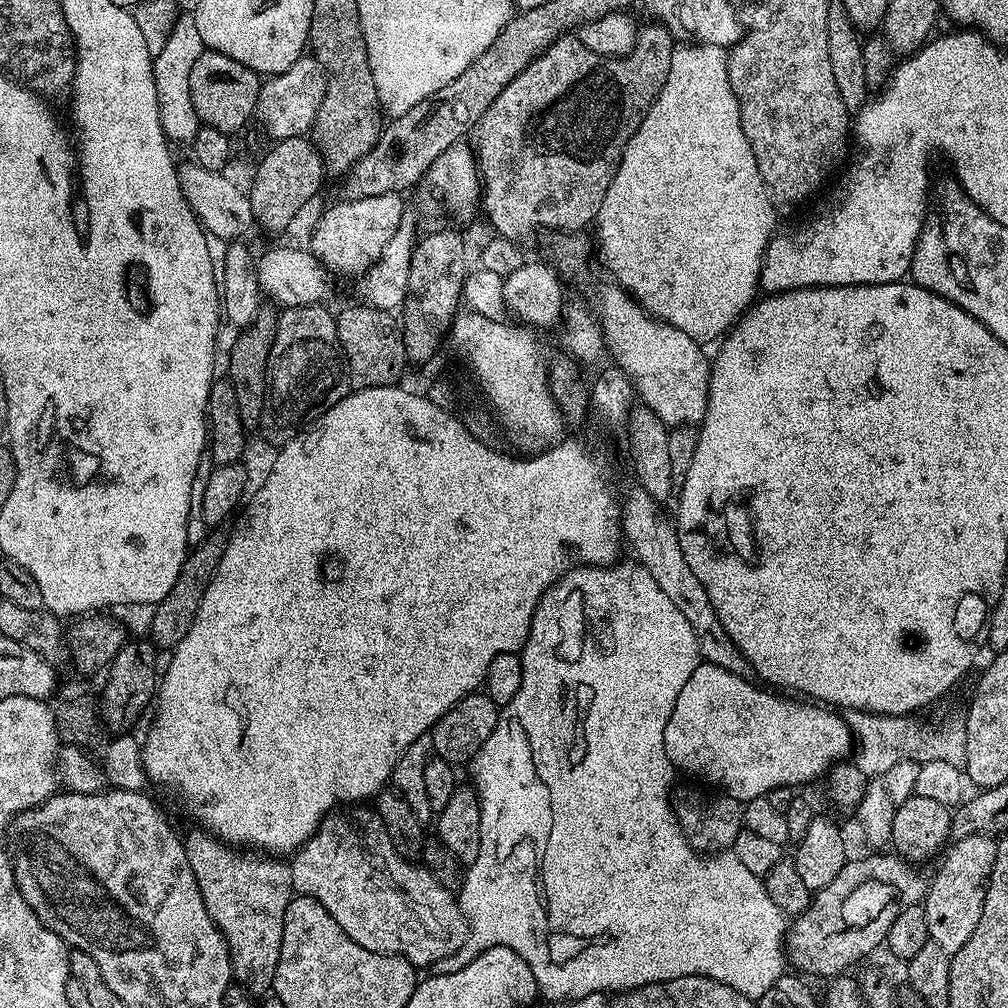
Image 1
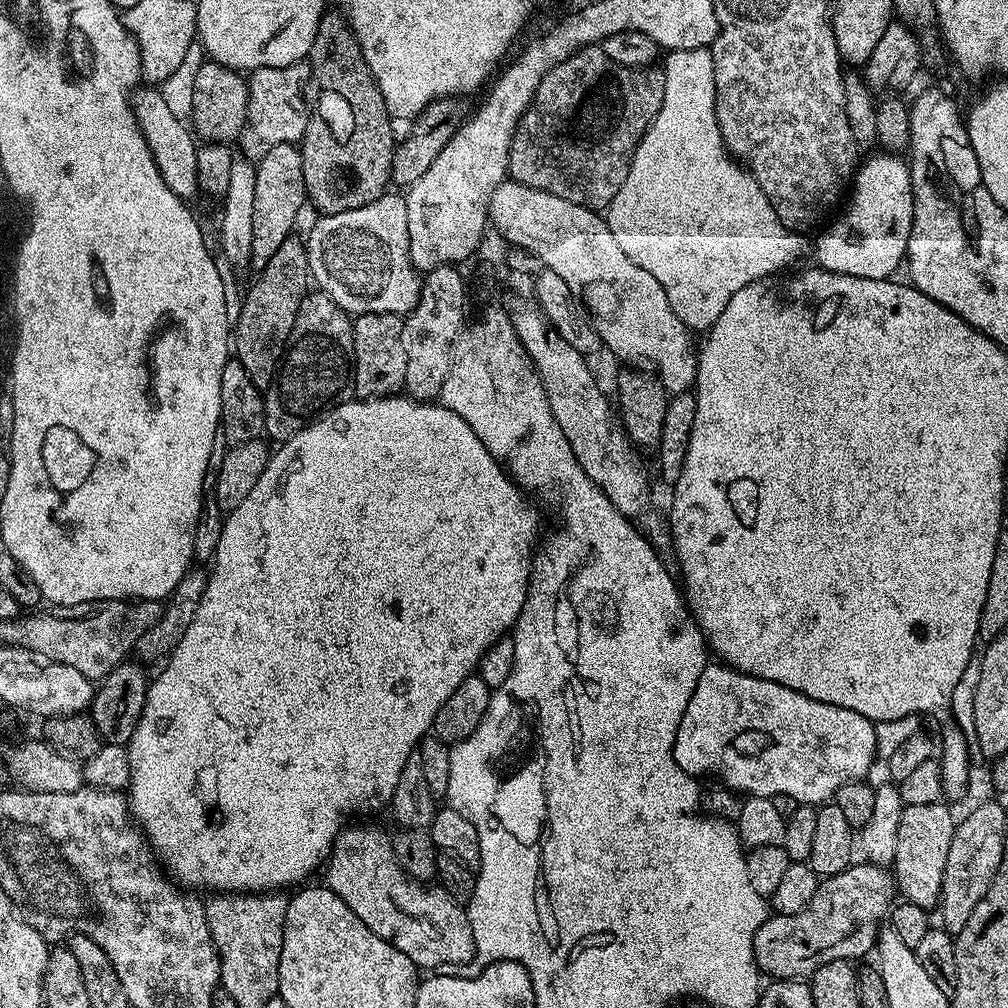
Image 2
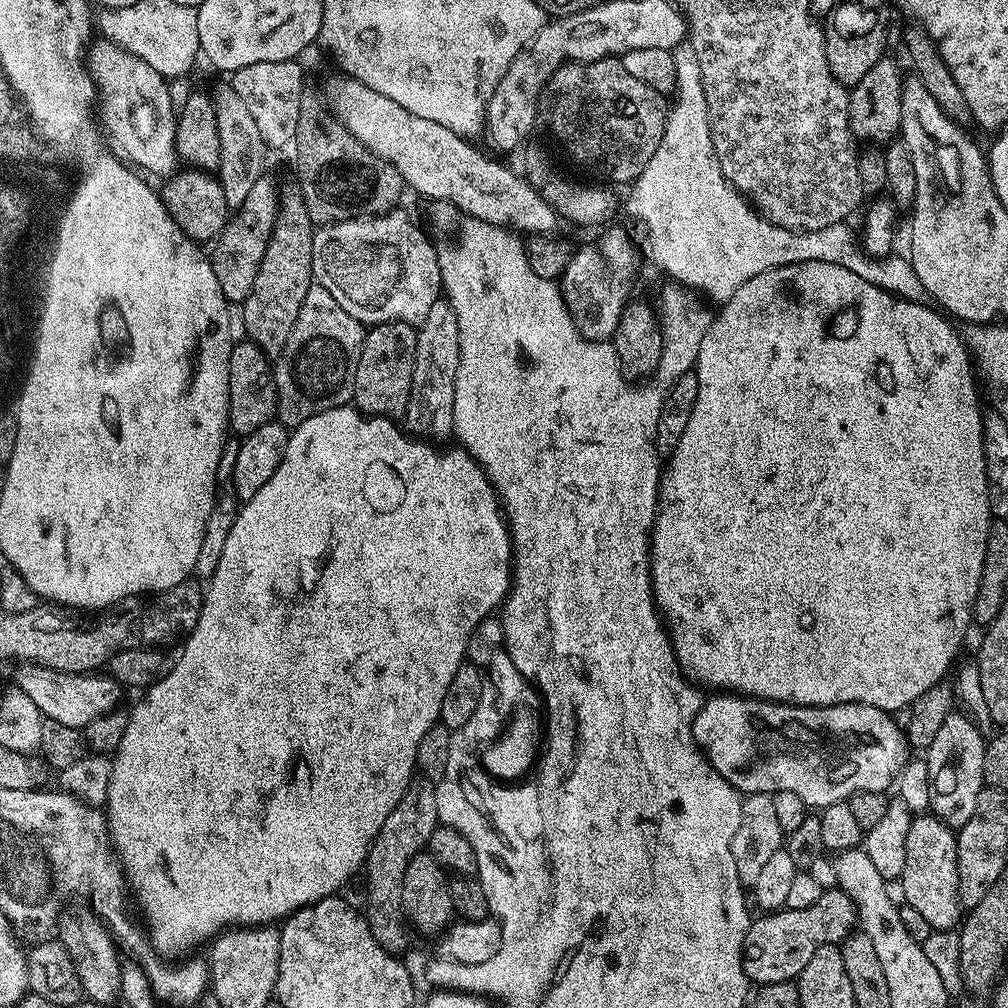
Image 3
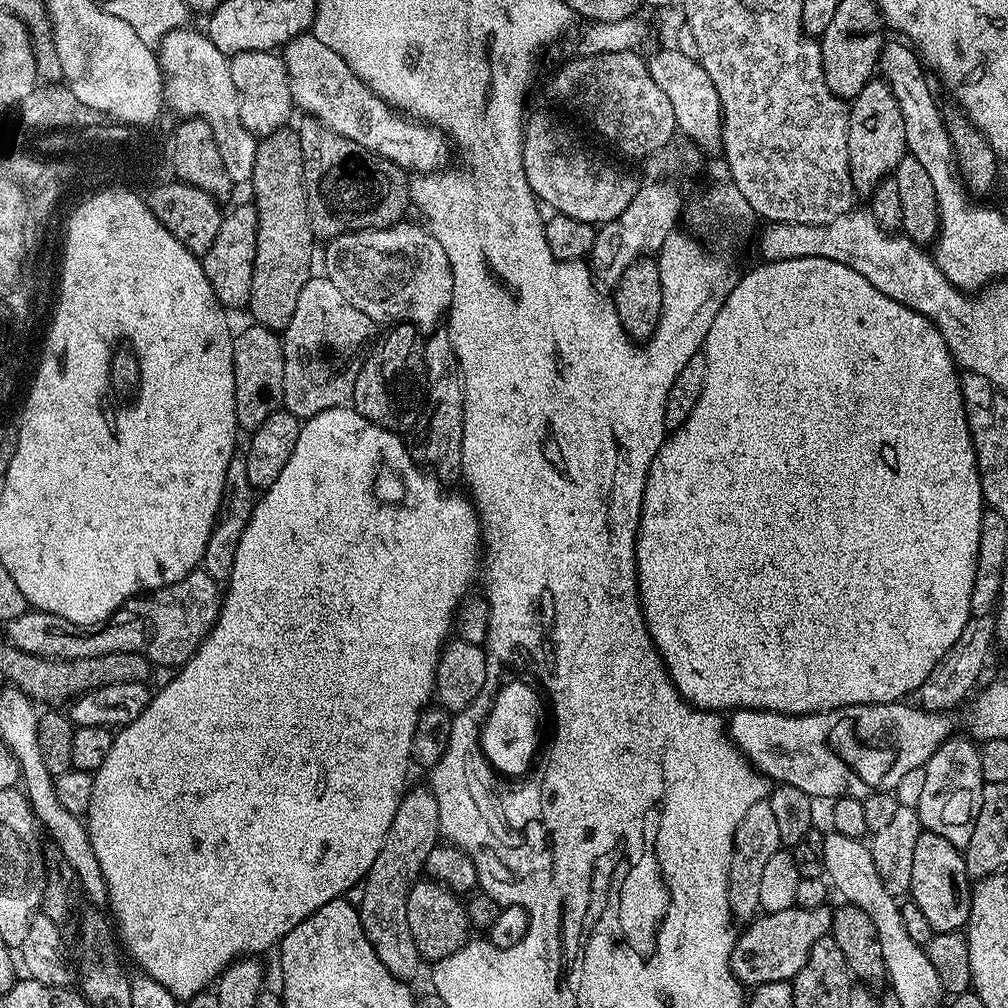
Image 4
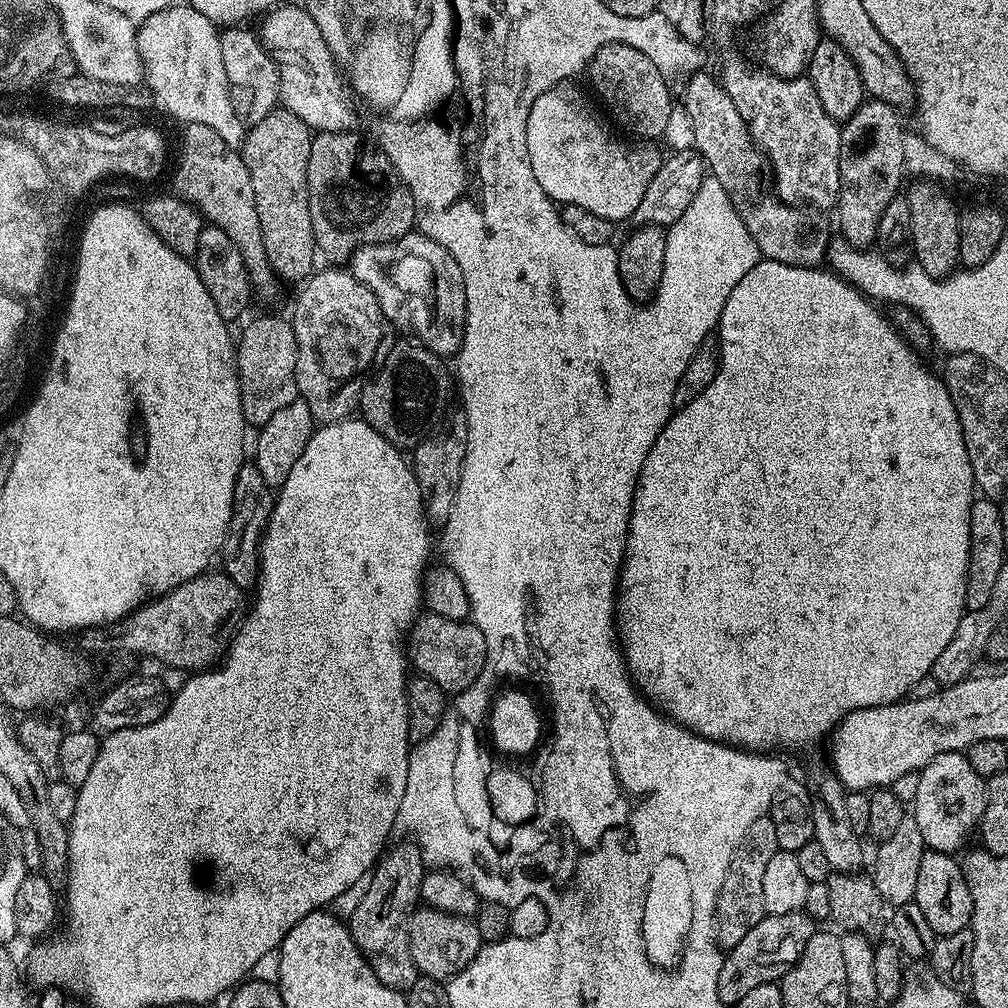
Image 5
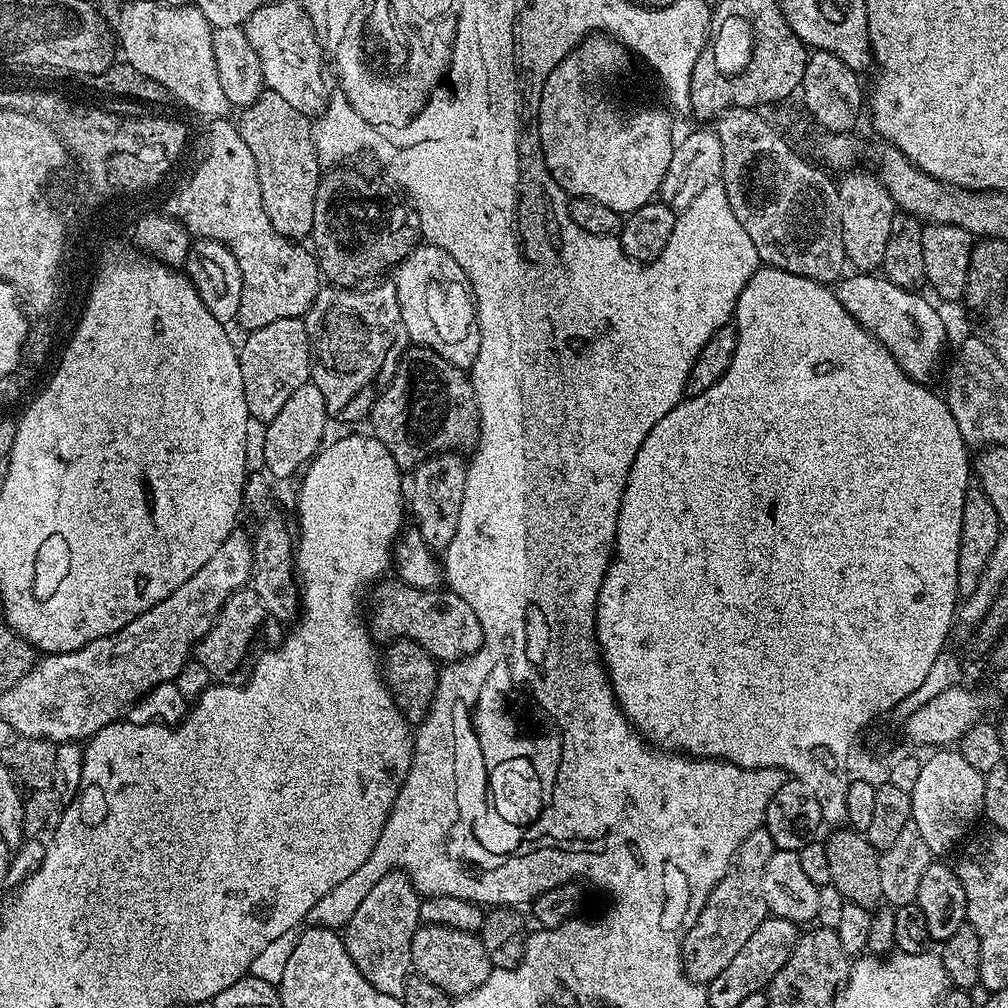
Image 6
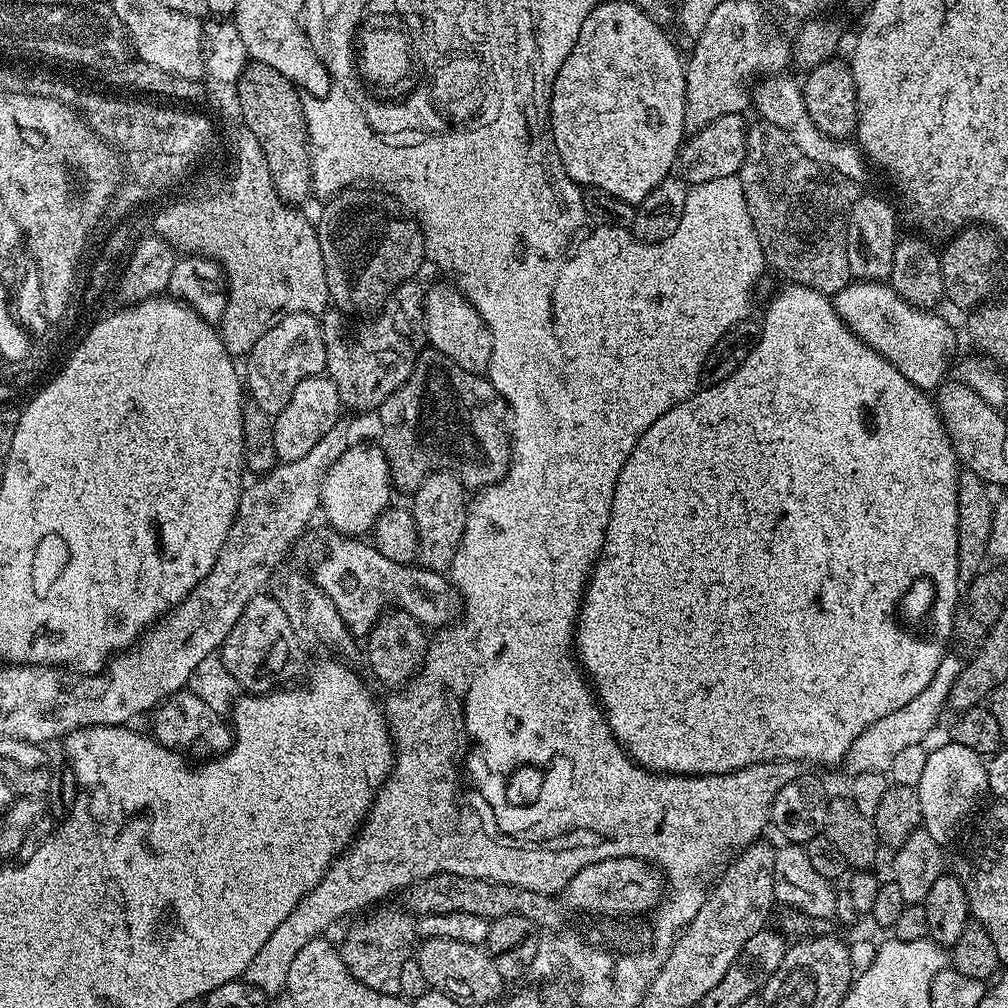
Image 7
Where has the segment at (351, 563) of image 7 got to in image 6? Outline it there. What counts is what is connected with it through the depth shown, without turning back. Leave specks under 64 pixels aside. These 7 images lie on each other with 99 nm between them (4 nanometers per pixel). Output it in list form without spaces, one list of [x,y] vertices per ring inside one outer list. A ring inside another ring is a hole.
[[[399,578],[388,579],[381,579],[370,596],[372,612],[370,608],[366,623],[373,641],[413,640],[437,662],[462,659],[478,650],[483,641],[482,626],[469,603],[464,602],[462,597],[449,590],[440,593],[440,590],[416,589]]]

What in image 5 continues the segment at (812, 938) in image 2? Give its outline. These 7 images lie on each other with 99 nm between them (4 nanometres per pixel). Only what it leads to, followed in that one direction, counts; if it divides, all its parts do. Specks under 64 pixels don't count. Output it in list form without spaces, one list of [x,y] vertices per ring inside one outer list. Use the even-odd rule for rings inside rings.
[[[806,911],[791,912],[790,914],[765,914],[738,942],[738,946],[727,949],[722,970],[718,974],[718,996],[725,1006],[735,1006],[738,998],[743,998],[754,986],[762,986],[762,982],[777,983],[798,962],[806,942],[810,942],[814,931],[814,921]]]

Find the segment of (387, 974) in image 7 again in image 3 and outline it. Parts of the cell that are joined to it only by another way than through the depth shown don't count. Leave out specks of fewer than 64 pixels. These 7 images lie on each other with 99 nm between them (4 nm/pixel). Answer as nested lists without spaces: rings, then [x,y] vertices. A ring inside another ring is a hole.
[[[423,778],[413,779],[406,794],[402,794],[401,800],[398,801],[398,806],[394,806],[394,810],[390,810],[390,814],[372,846],[372,851],[368,853],[366,873],[368,872],[370,878],[370,886],[366,919],[376,941],[390,953],[403,953],[403,948],[408,944],[407,938],[404,937],[405,921],[402,919],[400,902],[402,878],[406,874],[408,860],[414,854],[427,849],[430,838],[439,824],[436,784]]]

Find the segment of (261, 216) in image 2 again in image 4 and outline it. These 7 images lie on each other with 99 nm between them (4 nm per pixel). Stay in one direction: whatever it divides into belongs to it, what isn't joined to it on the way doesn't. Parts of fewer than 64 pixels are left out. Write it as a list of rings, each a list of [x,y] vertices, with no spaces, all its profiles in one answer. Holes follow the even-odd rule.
[[[255,203],[240,204],[237,208],[224,212],[222,226],[218,226],[218,238],[214,238],[214,246],[202,257],[204,273],[225,309],[247,309],[252,295],[250,282],[254,282],[254,254],[256,253],[256,231],[258,230],[258,214]]]

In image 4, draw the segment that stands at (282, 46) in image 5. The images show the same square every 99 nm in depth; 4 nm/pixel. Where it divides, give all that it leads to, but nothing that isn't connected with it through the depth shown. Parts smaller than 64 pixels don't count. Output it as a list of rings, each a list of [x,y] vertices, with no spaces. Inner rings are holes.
[[[305,34],[302,36],[296,36],[290,43],[285,44],[282,49],[282,55],[284,57],[284,65],[288,71],[288,77],[290,78],[290,90],[292,91],[292,103],[297,109],[301,108],[301,113],[313,116],[318,122],[322,122],[330,130],[334,130],[334,134],[342,134],[346,138],[350,138],[350,142],[358,142],[358,146],[362,146],[366,150],[375,152],[377,156],[380,156],[383,160],[389,160],[394,162],[400,168],[407,170],[412,174],[427,174],[435,172],[437,169],[444,170],[449,167],[448,164],[448,148],[450,152],[450,144],[446,139],[443,131],[439,128],[433,128],[431,124],[423,123],[415,118],[409,118],[405,113],[395,109],[392,105],[388,104],[381,96],[372,92],[368,84],[362,82],[362,78],[358,78],[358,74],[354,74],[354,70],[350,70],[350,66],[344,61],[338,54],[334,54],[334,50],[330,50],[330,46],[325,46],[322,42],[318,42],[318,38],[314,34]]]

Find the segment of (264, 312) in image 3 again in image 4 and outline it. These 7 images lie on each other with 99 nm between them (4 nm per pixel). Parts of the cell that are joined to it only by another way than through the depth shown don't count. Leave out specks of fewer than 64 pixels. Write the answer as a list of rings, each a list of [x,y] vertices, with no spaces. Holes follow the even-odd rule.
[[[291,127],[279,128],[274,134],[263,137],[257,143],[254,158],[254,174],[250,191],[253,192],[256,213],[258,214],[258,230],[256,231],[256,253],[254,254],[254,282],[250,282],[250,302],[247,311],[252,312],[251,319],[264,328],[283,330],[294,314],[294,306],[298,306],[298,294],[302,294],[302,286],[313,275],[312,240],[314,233],[310,214],[308,213],[308,196],[304,192],[304,159],[300,145],[300,133]]]

